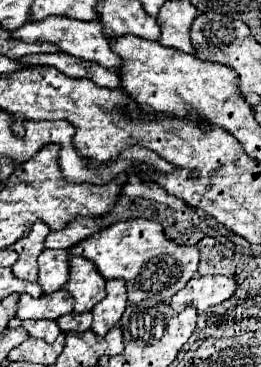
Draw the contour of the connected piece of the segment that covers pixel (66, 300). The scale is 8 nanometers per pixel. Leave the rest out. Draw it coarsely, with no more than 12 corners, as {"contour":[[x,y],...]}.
{"contour":[[66,290],[32,298],[20,294],[20,320],[58,320],[72,312]]}

